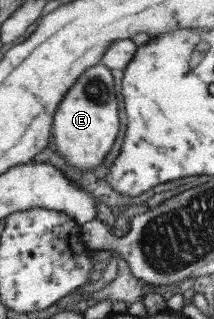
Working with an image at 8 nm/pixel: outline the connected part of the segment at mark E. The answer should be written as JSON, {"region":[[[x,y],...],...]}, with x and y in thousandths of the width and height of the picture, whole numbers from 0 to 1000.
{"region":[[[486,197],[416,216],[318,288],[262,357],[248,411],[262,480],[294,492],[322,520],[411,539],[486,514],[486,495],[505,489],[561,420],[561,357],[533,245],[523,219]]]}

